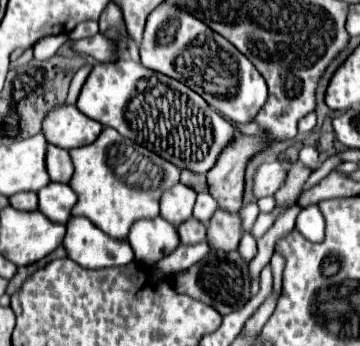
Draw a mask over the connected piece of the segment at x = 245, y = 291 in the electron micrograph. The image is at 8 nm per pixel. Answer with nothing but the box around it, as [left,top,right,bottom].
[174,250,250,316]

